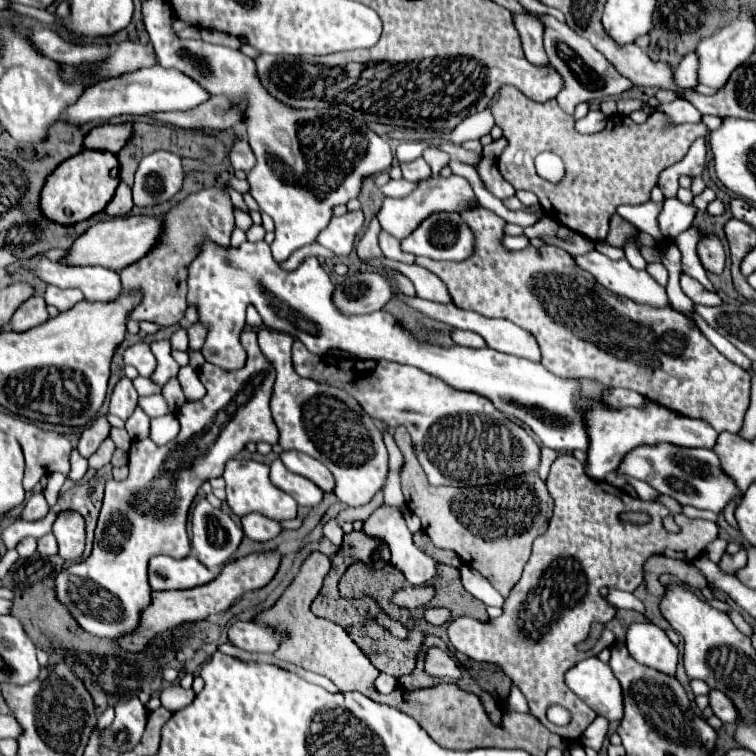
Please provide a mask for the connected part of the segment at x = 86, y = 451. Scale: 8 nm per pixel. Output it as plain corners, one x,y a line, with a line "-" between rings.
98,417
90,427
86,427
82,431
80,443
78,443
78,453
88,459
100,447
100,443
108,437
108,433
110,433
110,423
106,421
106,417

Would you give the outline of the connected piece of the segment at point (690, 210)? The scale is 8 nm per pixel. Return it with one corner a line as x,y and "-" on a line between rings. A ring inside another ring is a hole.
678,197
664,201
664,211
658,217
660,231
664,239
674,241
682,231
686,231
696,215
696,207
692,203
682,203

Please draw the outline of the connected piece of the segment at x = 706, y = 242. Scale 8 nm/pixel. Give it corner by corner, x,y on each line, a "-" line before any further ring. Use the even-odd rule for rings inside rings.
706,235
704,239
700,239
700,243
696,247
696,253
698,253
698,259
700,259
702,267
708,273
720,275
724,271
726,255
718,235

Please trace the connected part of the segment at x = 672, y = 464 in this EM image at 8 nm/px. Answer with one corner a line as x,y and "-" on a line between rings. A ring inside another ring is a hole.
668,443
656,447
638,447
624,457
618,471
646,481
658,493
670,495
682,505
692,505
696,509
708,509
714,513
724,511
730,501
742,497
740,491
736,491
736,483
732,483
732,477
726,475
720,467
718,455
710,449
684,449

